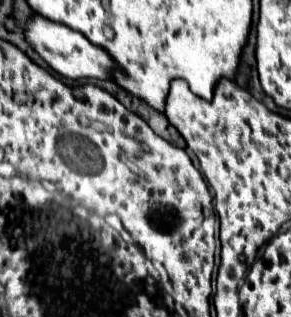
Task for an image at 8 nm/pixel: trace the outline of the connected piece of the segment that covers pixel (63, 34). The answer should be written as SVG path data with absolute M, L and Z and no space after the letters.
M30 16L28 22L22 28L22 34L26 42L32 46L32 50L58 74L70 80L80 80L80 78L98 78L98 80L108 80L110 70L114 68L112 58L98 46L88 44L84 36L72 28L66 28L64 24L46 20L42 16Z

